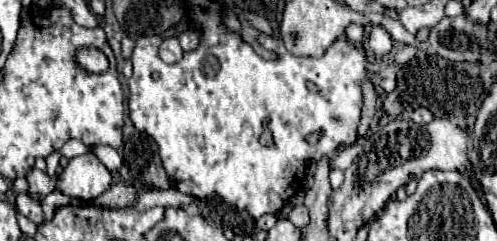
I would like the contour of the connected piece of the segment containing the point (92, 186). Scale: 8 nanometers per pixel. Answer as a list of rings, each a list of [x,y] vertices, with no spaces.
[[[89,151],[71,159],[65,171],[51,179],[51,185],[63,195],[77,197],[81,201],[93,201],[111,187],[111,173]]]

